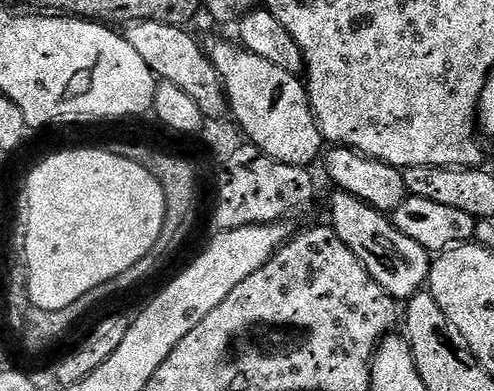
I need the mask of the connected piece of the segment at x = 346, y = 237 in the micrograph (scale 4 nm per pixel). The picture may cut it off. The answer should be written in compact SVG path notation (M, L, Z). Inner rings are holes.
M343 192L333 193L330 225L338 240L358 256L362 268L378 280L391 298L407 300L427 287L428 273L432 271L433 255L418 240L410 240L393 224L391 217L367 206L362 200Z

